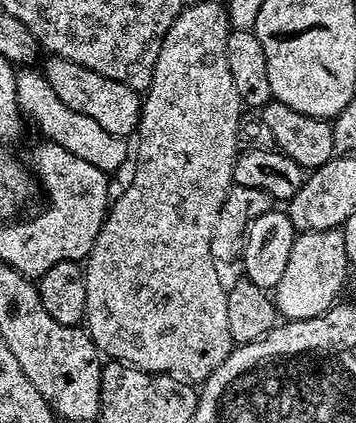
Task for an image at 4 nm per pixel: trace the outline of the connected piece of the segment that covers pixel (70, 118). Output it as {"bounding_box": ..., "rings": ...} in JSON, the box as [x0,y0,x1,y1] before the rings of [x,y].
{"bounding_box":[16,69,127,173],"rings":[[[22,69],[17,72],[16,97],[23,116],[29,122],[31,119],[46,134],[43,136],[49,142],[68,149],[68,153],[76,153],[76,157],[88,161],[88,165],[96,165],[96,169],[107,173],[115,173],[114,171],[125,165],[127,140],[108,133],[108,129],[92,121],[92,117],[84,117],[84,113],[75,113],[73,109],[68,109],[68,105],[64,105],[64,101],[56,97],[52,85],[48,85],[46,78],[37,70]]]}

